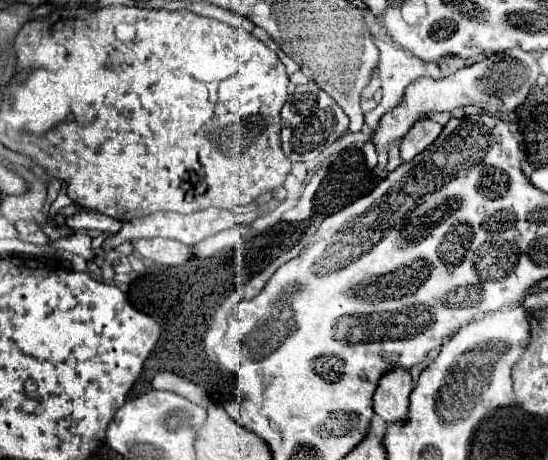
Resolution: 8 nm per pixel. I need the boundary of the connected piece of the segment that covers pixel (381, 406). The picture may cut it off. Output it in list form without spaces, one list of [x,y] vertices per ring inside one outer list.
[[[394,368],[394,372],[386,372],[374,394],[374,412],[386,422],[404,422],[408,416],[408,396],[412,392],[412,378],[408,370]]]

